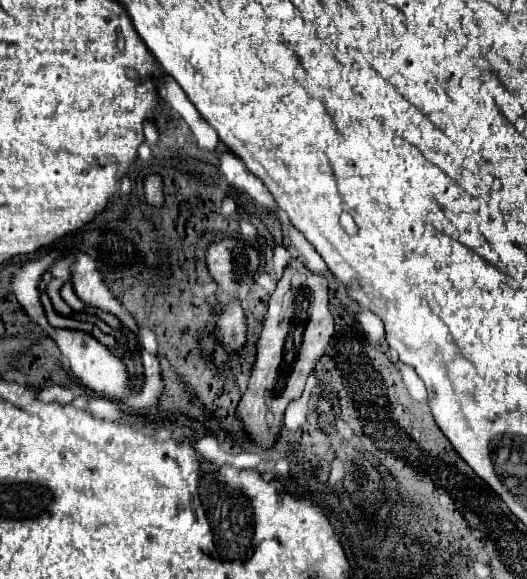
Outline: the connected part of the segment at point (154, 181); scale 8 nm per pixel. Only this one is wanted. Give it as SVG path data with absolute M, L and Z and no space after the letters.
M150 175L146 181L144 181L144 187L146 187L146 201L150 205L156 205L160 207L164 203L164 195L162 195L162 179L158 175Z

